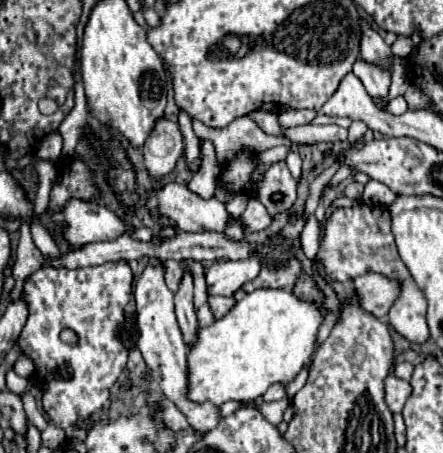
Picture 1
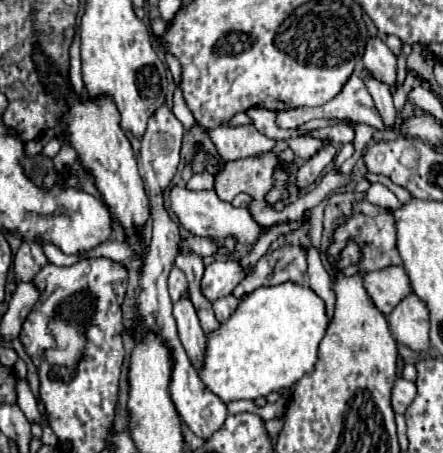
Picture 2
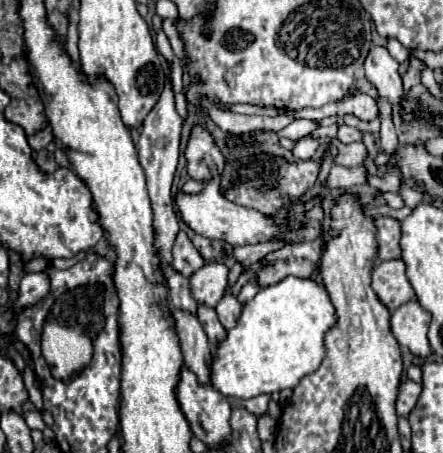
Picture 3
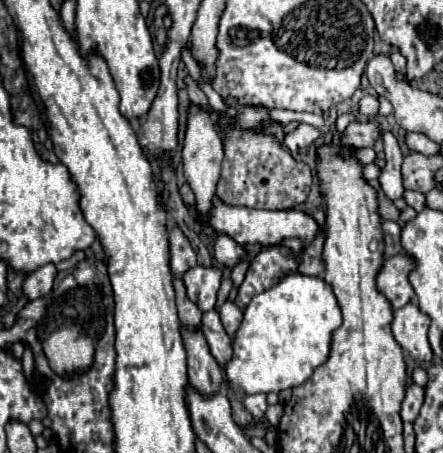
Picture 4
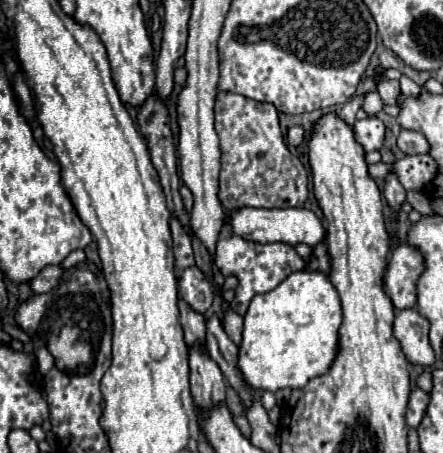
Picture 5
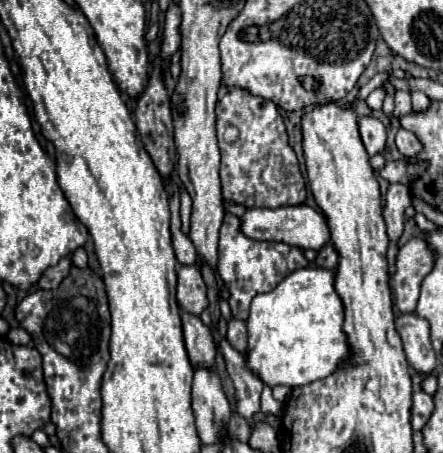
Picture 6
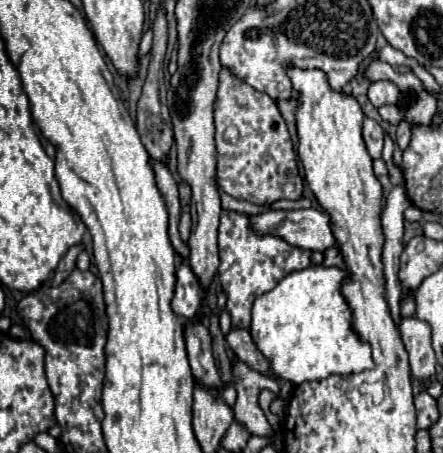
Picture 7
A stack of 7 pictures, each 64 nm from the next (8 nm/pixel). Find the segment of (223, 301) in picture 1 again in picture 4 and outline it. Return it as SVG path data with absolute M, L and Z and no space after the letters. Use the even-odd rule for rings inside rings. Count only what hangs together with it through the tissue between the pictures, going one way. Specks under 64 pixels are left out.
M224 302L224 306L220 308L220 320L222 320L228 336L232 338L236 334L236 328L242 322L242 312L234 302Z

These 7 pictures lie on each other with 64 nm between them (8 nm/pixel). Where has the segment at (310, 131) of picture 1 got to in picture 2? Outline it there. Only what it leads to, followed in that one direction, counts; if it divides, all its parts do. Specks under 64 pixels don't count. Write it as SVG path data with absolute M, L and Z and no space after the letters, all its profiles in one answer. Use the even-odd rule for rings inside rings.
M326 126L322 130L310 132L310 136L322 138L322 140L330 140L334 144L344 144L344 142L352 142L354 140L354 130L350 126Z

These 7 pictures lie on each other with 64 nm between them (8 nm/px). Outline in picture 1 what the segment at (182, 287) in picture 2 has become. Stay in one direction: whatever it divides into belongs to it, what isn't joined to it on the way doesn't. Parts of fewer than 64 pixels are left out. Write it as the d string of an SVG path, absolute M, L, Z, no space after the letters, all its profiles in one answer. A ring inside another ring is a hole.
M166 260L164 266L166 266L166 284L168 284L168 288L172 292L176 292L178 284L180 284L180 280L184 276L184 270L180 268L180 264L176 260Z

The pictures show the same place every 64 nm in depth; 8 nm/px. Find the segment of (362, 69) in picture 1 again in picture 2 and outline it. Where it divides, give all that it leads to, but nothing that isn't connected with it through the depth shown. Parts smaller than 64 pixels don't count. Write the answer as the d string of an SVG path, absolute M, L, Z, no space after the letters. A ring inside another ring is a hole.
M366 72L364 82L366 82L366 88L368 88L370 96L374 98L374 104L376 104L376 108L378 108L382 120L384 120L384 126L386 126L388 130L392 130L394 118L396 118L396 108L394 108L392 94L390 94L388 86L382 84L382 82L378 82L378 80L374 80L368 72Z

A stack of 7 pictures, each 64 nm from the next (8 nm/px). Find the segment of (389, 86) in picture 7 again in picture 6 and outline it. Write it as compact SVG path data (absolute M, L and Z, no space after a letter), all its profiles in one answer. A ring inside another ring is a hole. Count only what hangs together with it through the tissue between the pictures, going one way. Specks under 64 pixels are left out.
M378 86L376 90L370 92L370 96L366 98L366 102L368 102L368 106L372 110L380 110L382 108L382 102L384 102L384 96L386 96L386 90L382 86Z

